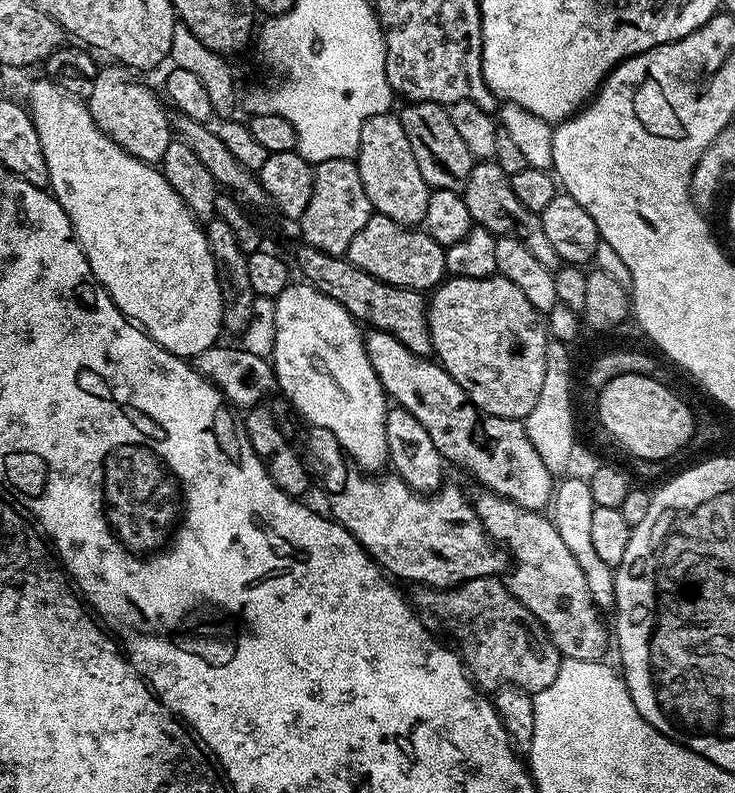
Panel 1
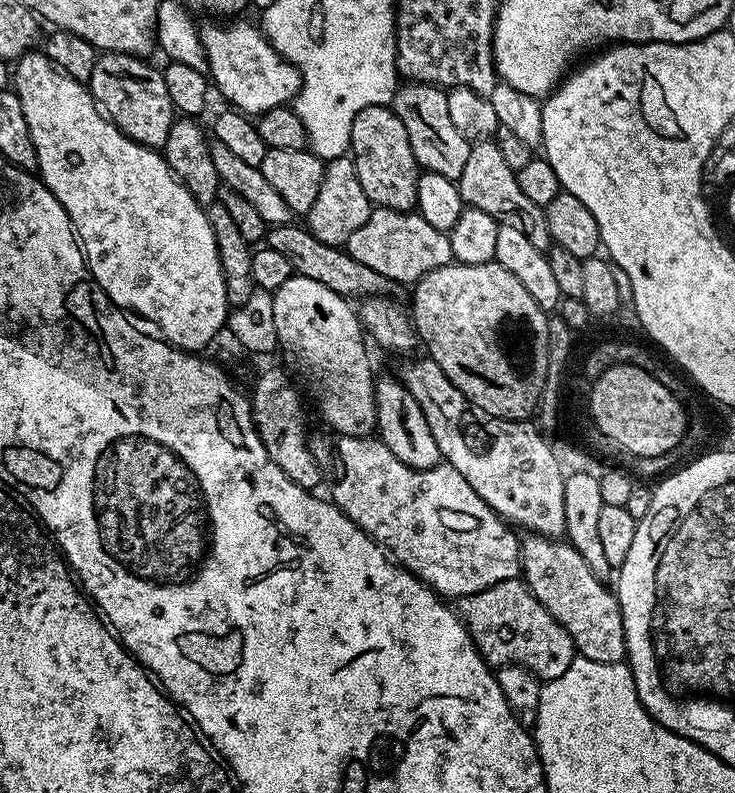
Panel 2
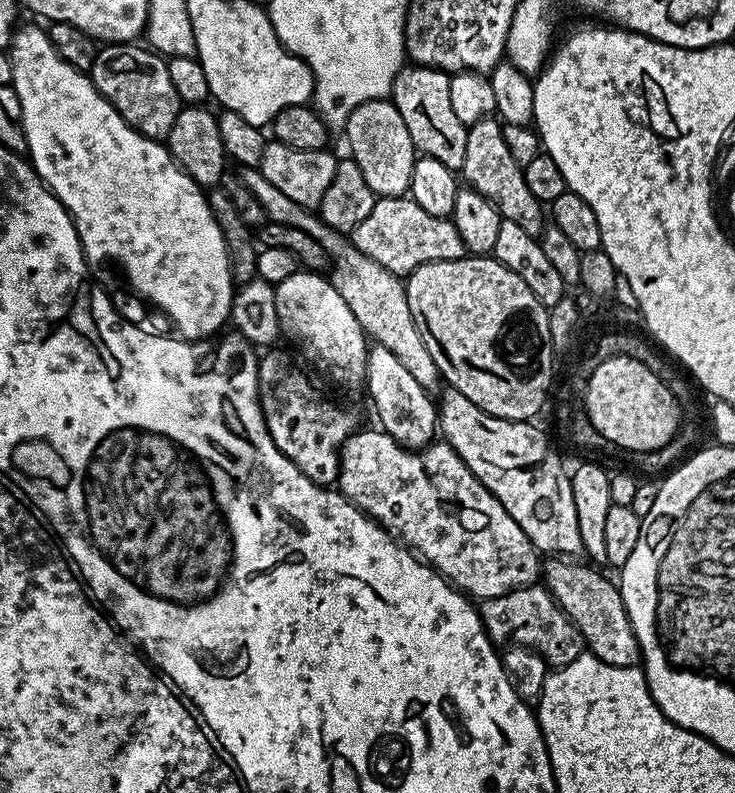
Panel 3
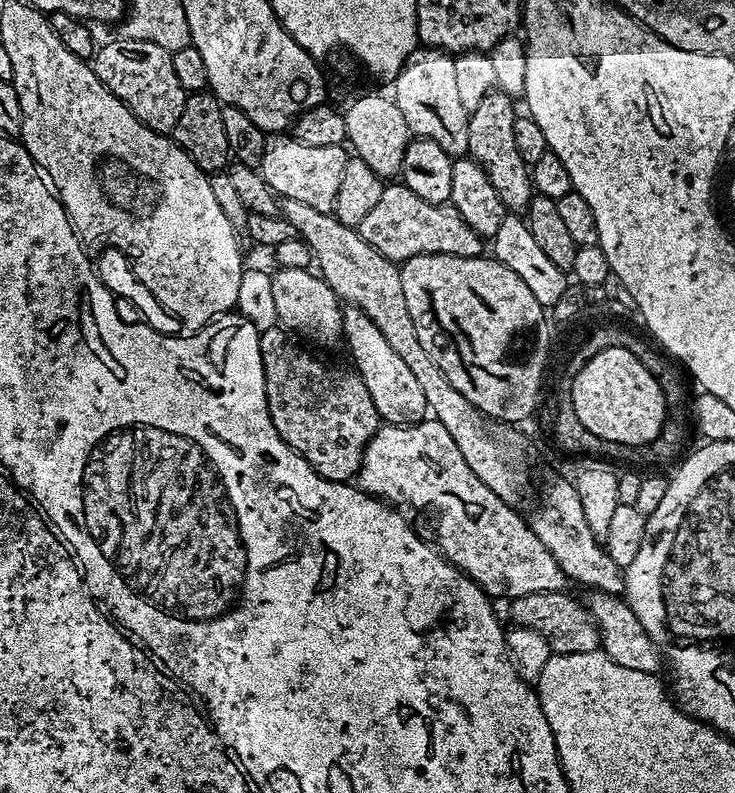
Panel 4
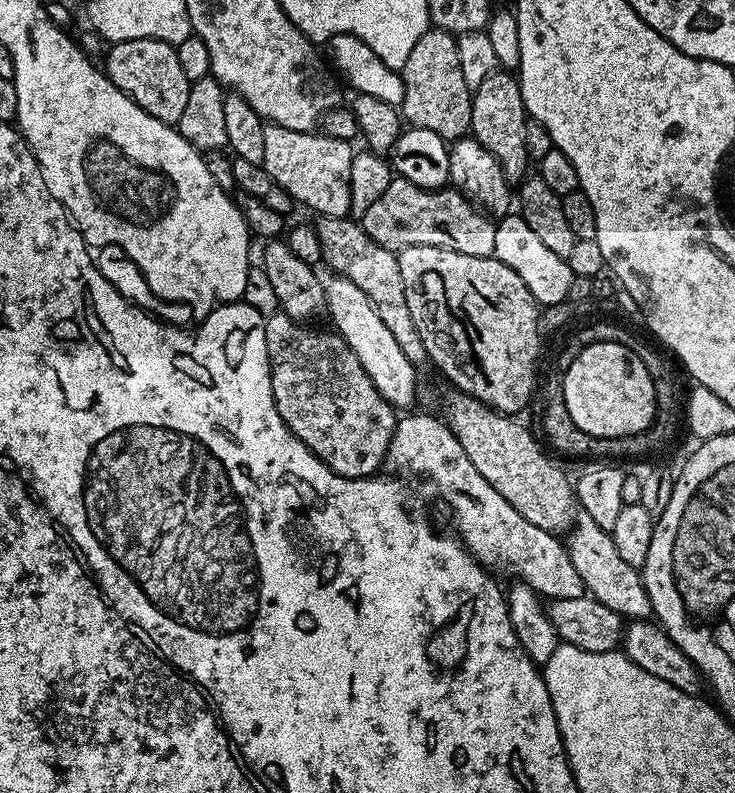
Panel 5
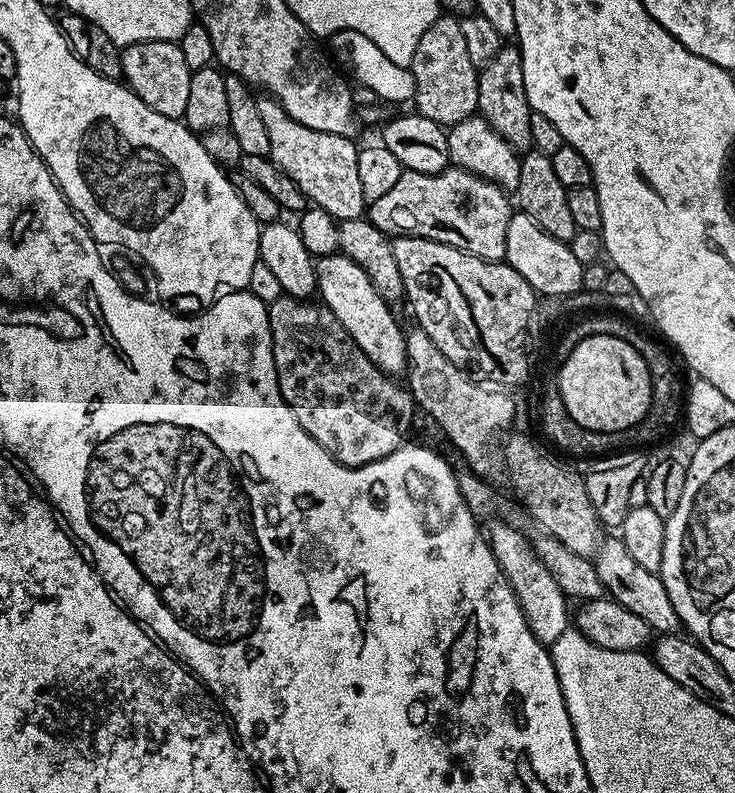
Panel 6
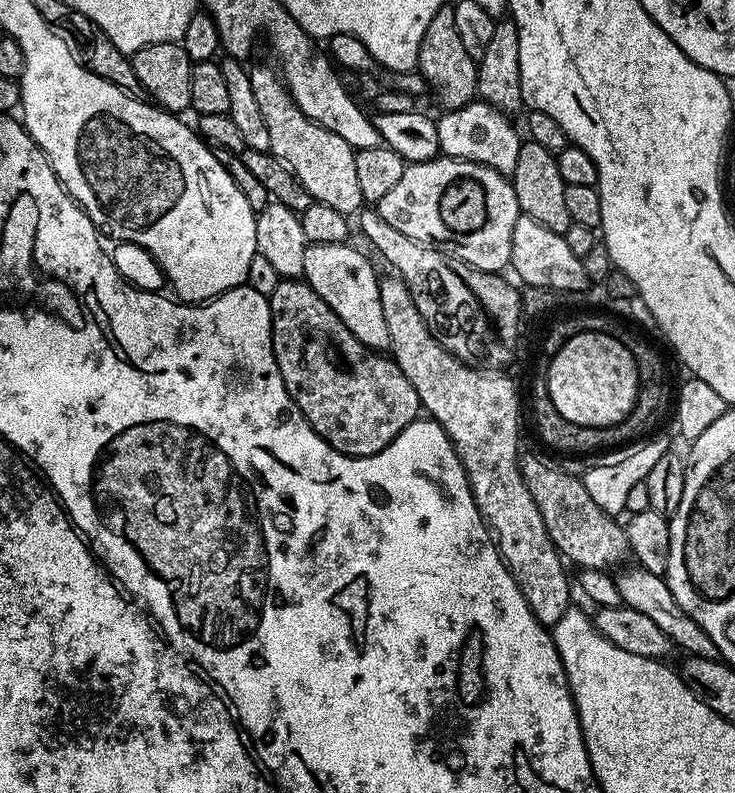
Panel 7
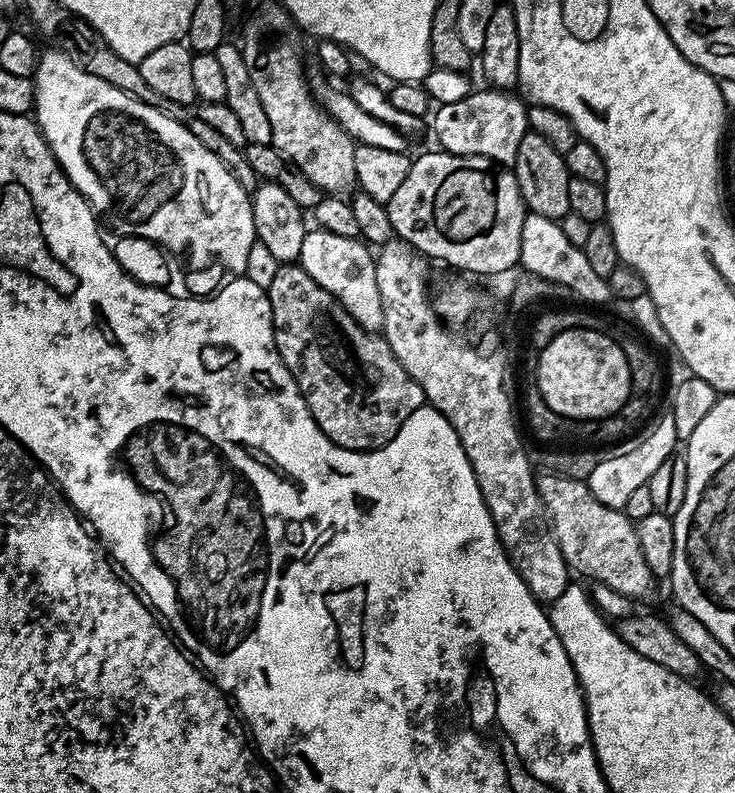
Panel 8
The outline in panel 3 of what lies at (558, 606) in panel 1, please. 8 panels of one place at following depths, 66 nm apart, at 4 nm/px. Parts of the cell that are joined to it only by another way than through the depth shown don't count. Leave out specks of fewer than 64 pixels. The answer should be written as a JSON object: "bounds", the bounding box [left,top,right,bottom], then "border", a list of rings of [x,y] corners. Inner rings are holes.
{"bounds":[542,558,641,668],"border":[[[552,558],[549,560],[552,560],[552,561],[550,561],[549,564],[547,561],[547,563],[545,563],[542,568],[543,587],[548,589],[548,592],[550,593],[550,595],[552,595],[553,598],[555,598],[556,601],[558,602],[558,606],[561,608],[561,610],[563,610],[563,612],[566,613],[569,616],[569,618],[571,618],[572,624],[574,626],[578,626],[578,630],[582,634],[582,638],[584,639],[584,643],[586,645],[587,651],[591,653],[591,655],[598,657],[599,660],[601,660],[602,662],[606,662],[610,666],[622,666],[623,668],[637,667],[637,665],[641,663],[640,647],[638,646],[638,642],[634,638],[634,630],[630,626],[630,618],[626,614],[626,606],[622,602],[622,594],[620,593],[619,587],[617,587],[617,585],[613,583],[613,581],[611,584],[611,582],[608,581],[607,578],[604,577],[602,573],[595,572],[594,569],[587,568],[587,566],[584,564],[576,564],[580,562],[573,562],[571,559],[568,559],[568,558]]]}

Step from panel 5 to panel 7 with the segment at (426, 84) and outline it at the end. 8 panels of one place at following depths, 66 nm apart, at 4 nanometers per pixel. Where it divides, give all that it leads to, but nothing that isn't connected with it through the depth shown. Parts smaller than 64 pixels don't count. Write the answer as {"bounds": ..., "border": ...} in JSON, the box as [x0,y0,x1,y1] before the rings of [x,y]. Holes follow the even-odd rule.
{"bounds":[418,2,477,109],"border":[[[445,2],[430,18],[430,26],[426,26],[426,34],[422,38],[422,46],[418,54],[418,72],[426,81],[429,89],[436,91],[436,96],[445,105],[445,109],[461,108],[477,99],[476,70],[477,57],[466,51],[466,45],[458,34],[458,25],[454,22],[454,7]]]}

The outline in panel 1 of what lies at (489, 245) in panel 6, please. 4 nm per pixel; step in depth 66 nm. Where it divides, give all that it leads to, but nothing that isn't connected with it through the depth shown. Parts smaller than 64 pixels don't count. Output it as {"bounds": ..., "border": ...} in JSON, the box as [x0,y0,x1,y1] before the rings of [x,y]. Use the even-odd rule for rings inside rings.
{"bounds":[346,214,446,290],"border":[[[373,214],[354,234],[354,242],[350,242],[346,259],[358,270],[366,270],[382,282],[395,288],[415,288],[417,290],[435,289],[445,279],[446,258],[445,245],[434,242],[428,233],[416,226],[398,224],[379,214]]]}

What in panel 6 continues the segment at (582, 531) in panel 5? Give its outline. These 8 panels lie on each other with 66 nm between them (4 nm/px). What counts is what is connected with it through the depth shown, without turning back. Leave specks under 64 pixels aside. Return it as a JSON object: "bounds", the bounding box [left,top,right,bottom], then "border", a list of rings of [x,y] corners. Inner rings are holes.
{"bounds":[594,538,681,634],"border":[[[612,538],[603,544],[604,541],[595,553],[594,563],[605,593],[622,606],[626,606],[630,614],[638,614],[638,618],[642,618],[642,622],[646,622],[649,629],[660,634],[675,633],[681,627],[681,622],[674,614],[674,606],[670,606],[670,596],[666,594],[659,575],[638,566],[638,562],[634,562],[634,558],[626,554],[626,546],[620,539]]]}

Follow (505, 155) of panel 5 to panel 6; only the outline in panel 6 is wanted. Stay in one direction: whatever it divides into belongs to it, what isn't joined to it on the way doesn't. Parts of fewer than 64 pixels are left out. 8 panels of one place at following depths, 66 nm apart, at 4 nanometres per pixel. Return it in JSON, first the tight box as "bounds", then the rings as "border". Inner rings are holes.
{"bounds":[478,43,532,146],"border":[[[515,43],[500,47],[487,64],[478,72],[478,112],[499,136],[513,146],[531,145],[530,118],[532,107],[528,105],[528,81],[522,78],[522,58]]]}

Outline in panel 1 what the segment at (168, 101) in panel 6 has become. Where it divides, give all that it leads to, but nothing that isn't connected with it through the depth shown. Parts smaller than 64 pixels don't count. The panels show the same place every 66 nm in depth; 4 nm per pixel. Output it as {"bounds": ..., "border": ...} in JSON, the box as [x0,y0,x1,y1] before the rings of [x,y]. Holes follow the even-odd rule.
{"bounds":[86,62,174,166],"border":[[[108,62],[105,68],[103,65],[97,71],[93,79],[93,90],[86,103],[92,121],[102,130],[102,134],[122,146],[126,154],[138,158],[144,164],[156,166],[161,163],[166,148],[174,140],[170,112],[162,103],[161,97],[156,97],[146,85],[140,84],[139,79],[141,77],[133,69]]]}

